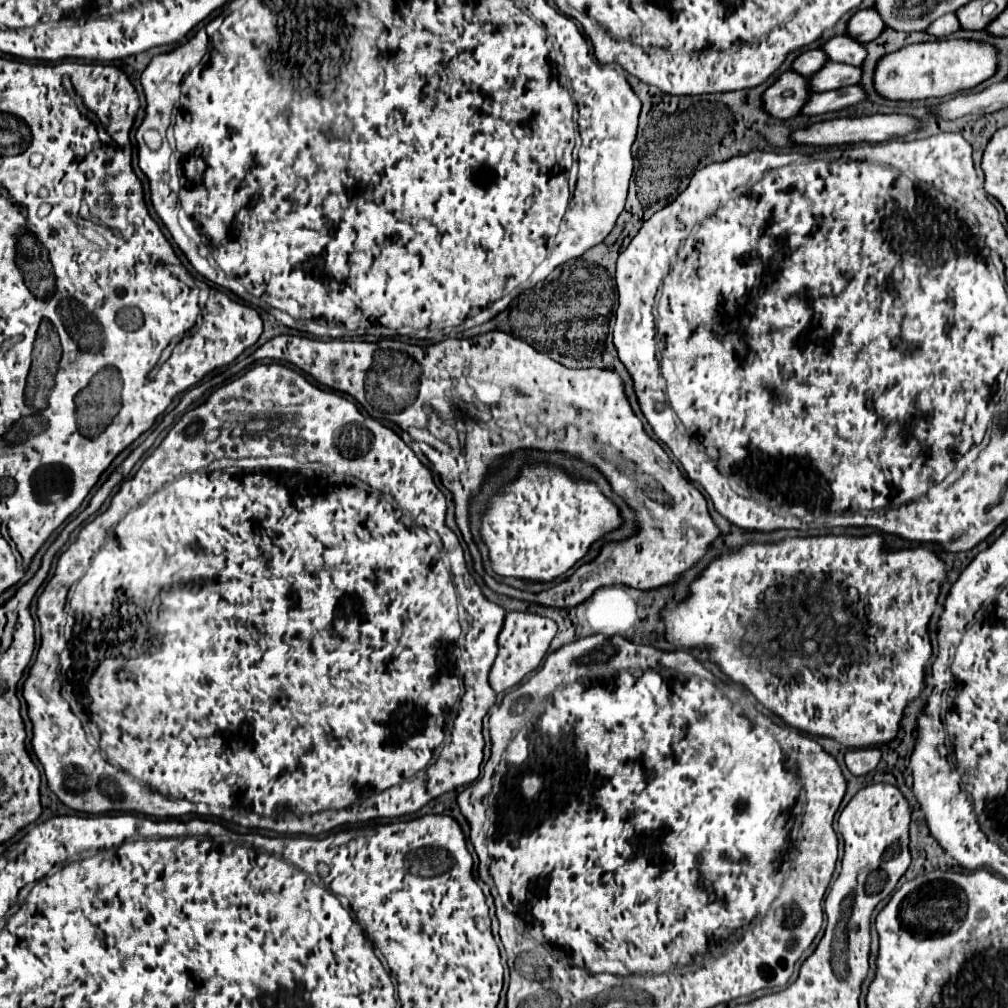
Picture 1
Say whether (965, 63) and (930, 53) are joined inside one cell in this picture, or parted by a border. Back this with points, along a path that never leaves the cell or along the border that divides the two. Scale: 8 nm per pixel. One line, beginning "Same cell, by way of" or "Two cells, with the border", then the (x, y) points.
Same cell, by way of (950, 55)

